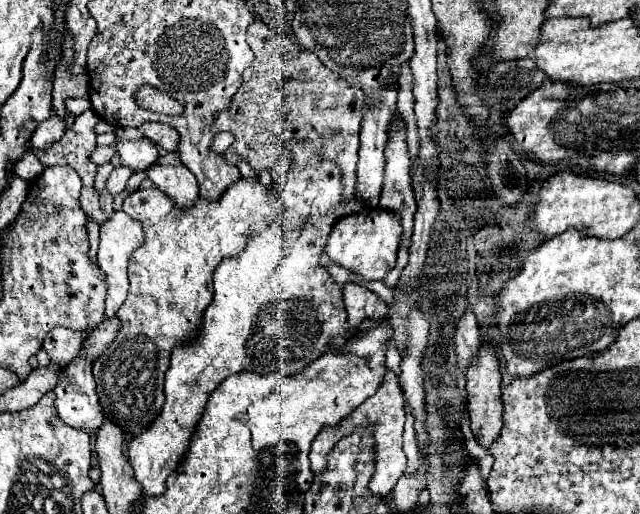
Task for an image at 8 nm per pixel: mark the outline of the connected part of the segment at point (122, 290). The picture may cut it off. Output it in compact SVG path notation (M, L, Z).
M114 210L112 218L100 226L100 248L98 248L98 266L106 276L108 294L106 294L106 312L104 316L110 318L122 306L128 294L128 264L130 256L136 252L138 246L144 244L142 224L128 216L124 210Z

